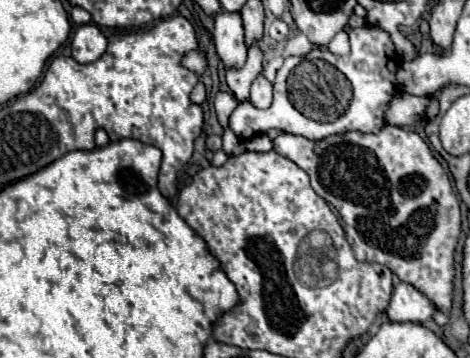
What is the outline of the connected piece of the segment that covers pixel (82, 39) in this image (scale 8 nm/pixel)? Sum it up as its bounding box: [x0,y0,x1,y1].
[72,23,106,63]

